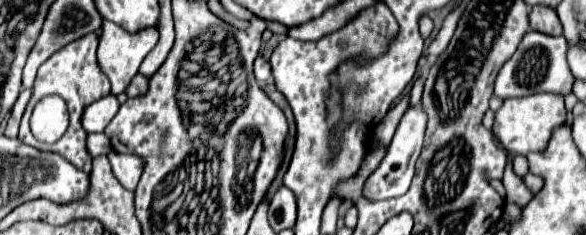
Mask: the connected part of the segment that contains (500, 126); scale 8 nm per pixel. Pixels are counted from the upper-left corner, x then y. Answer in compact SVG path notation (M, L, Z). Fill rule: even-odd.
M536 94L530 98L512 98L504 100L502 108L496 112L492 132L502 144L502 148L512 156L528 156L530 152L542 152L546 150L550 136L554 128L562 126L566 122L566 110L564 110L564 98L554 94Z

